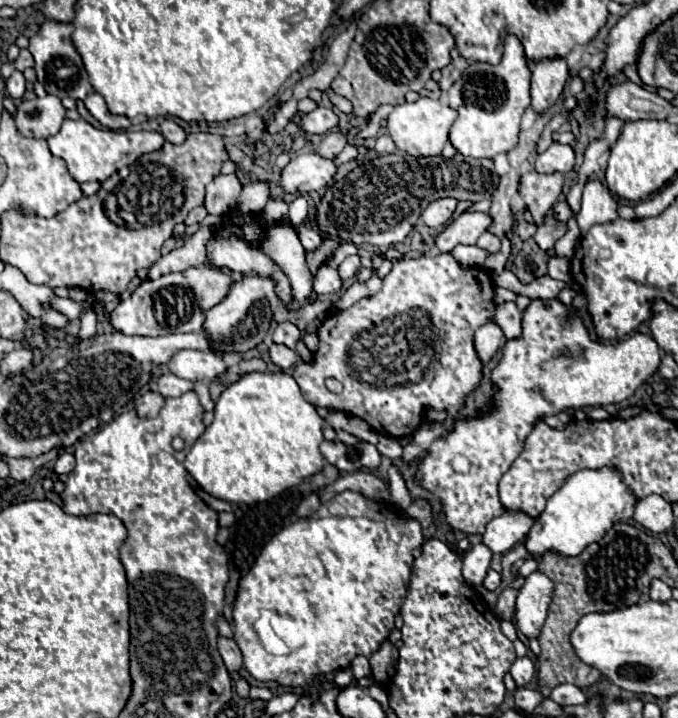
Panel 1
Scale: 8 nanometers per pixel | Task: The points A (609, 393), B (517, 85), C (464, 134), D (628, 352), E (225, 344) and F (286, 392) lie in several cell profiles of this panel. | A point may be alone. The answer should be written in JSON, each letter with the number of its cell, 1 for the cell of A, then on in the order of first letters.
{"A":1,"B":2,"C":2,"D":1,"E":3,"F":4}

